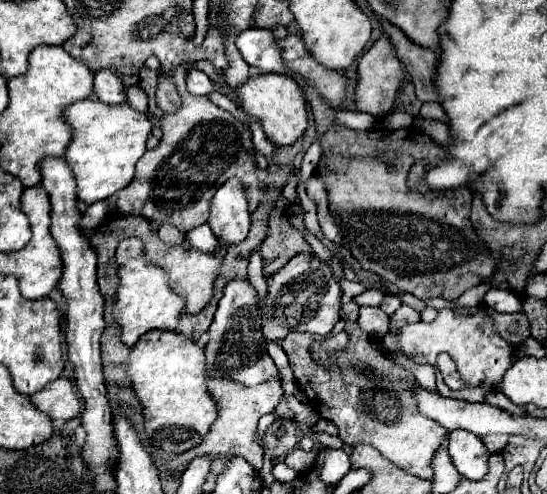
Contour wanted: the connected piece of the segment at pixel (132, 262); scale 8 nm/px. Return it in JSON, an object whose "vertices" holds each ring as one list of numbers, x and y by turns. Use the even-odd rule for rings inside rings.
{"vertices":[[126,238,120,242,116,250,118,262,118,276,120,276,120,286,118,286,118,300,114,306,114,320,122,326,122,342,128,346,134,346,138,338,154,328,162,330,174,330,178,326,180,314,184,312,184,298,174,292,170,286,170,276,162,266,150,264,144,254,144,242,140,238]]}

